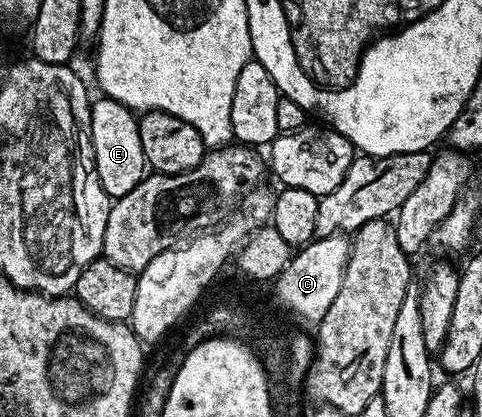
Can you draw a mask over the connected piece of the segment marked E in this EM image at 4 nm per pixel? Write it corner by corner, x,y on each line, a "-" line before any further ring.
103,96
97,97
91,106
91,138
94,148
95,170
98,172
99,183
109,198
115,200
132,192
138,183
146,176
148,165
145,160
145,152
142,150
142,140
137,115
122,105
120,101

